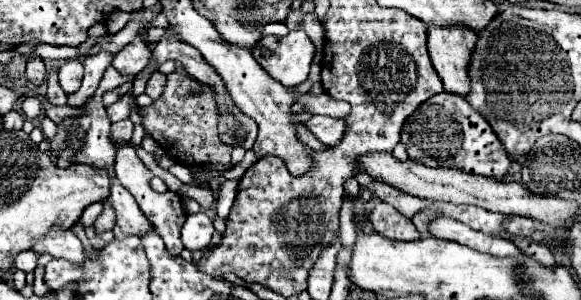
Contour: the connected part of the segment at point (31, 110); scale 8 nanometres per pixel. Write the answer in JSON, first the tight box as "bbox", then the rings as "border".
{"bbox":[23,98,41,118],"border":[[[25,98],[23,100],[23,114],[27,118],[37,118],[41,114],[41,100],[39,98]]]}

